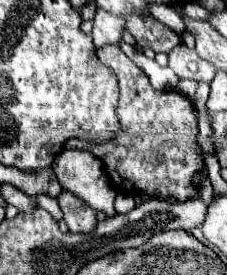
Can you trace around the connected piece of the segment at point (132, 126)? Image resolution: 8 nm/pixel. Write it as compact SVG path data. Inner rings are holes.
M107 44L103 48L97 50L97 56L103 64L107 64L109 68L113 68L113 72L119 78L119 90L121 90L121 98L119 98L119 108L117 108L117 116L121 124L121 132L117 134L115 140L105 142L105 144L93 144L87 140L67 140L63 144L63 148L79 148L79 150L89 150L93 152L107 168L107 174L111 176L113 184L121 190L127 192L147 192L151 196L173 196L177 200L187 200L187 198L197 198L199 188L193 184L195 174L199 174L203 170L203 152L197 144L197 114L193 108L193 102L185 96L181 96L181 92L177 90L153 90L153 86L149 84L147 76L143 74L143 70L139 70L115 44Z

